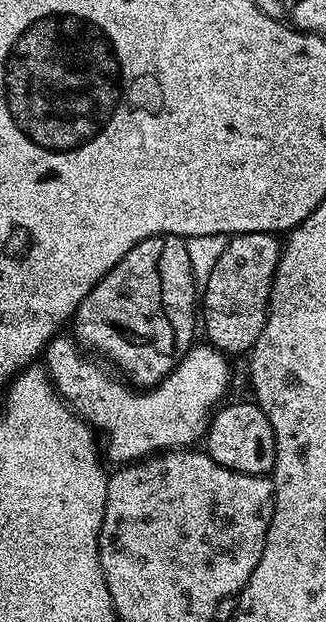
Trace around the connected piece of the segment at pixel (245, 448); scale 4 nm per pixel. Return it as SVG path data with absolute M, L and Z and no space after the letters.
M254 401L220 405L205 431L205 452L214 462L242 474L270 475L275 469L275 437L265 412Z

